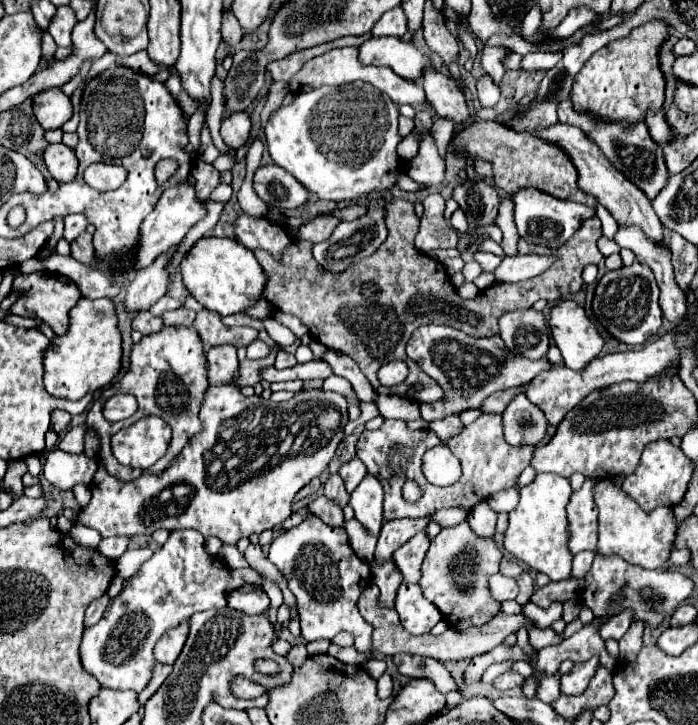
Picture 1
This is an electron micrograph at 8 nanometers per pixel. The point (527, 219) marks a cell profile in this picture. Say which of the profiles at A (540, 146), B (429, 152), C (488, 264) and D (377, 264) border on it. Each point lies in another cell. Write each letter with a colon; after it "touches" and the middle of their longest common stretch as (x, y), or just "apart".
A: touches (553, 195)
B: apart
C: apart
D: touches (574, 233)

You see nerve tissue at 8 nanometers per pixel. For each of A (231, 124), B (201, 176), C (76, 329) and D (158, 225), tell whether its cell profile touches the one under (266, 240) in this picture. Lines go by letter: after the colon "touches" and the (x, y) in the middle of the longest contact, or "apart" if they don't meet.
A: apart
B: apart
C: apart
D: apart

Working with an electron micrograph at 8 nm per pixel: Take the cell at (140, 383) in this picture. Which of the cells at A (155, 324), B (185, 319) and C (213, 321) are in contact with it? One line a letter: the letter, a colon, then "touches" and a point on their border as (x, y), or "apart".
A: touches (155, 332)
B: touches (178, 326)
C: touches (199, 338)

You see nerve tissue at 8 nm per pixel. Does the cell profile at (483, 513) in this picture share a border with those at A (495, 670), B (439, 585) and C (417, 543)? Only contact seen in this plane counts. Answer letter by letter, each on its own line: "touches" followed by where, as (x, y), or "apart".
A: apart
B: touches (475, 532)
C: apart

